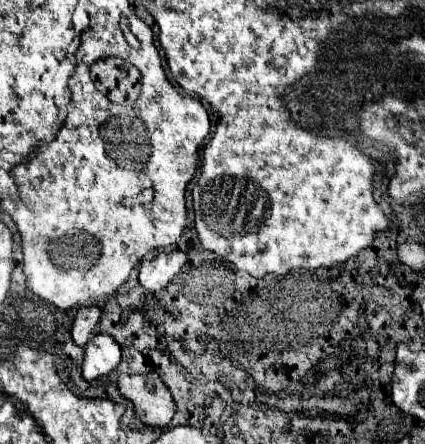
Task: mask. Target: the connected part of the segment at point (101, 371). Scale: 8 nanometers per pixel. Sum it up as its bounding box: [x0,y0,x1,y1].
[82,335,120,381]

